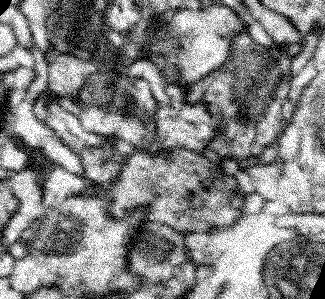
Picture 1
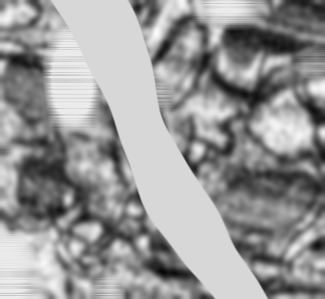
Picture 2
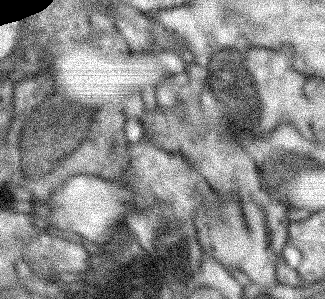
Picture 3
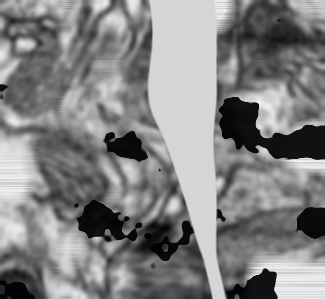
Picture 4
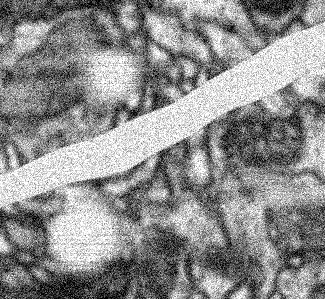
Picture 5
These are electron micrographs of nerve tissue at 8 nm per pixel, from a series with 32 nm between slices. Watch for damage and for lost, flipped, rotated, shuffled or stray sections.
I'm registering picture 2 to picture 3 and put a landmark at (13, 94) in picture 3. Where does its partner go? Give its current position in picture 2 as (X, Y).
(285, 253)

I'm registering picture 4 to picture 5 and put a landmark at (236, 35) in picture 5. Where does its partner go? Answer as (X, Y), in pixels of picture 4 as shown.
(52, 257)

